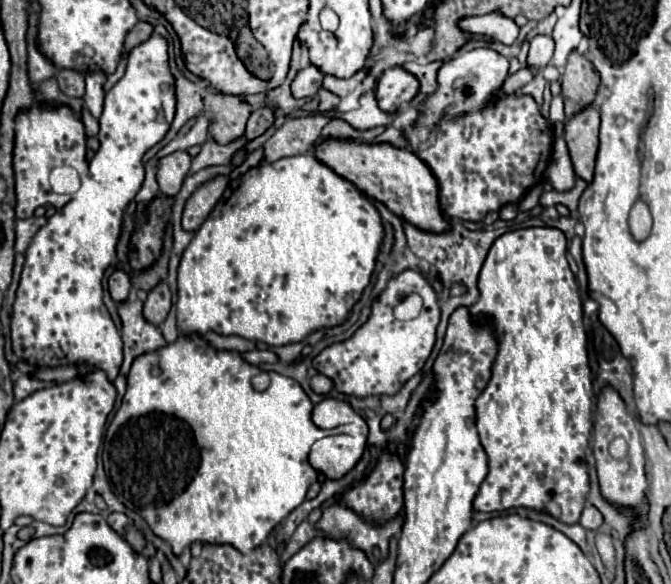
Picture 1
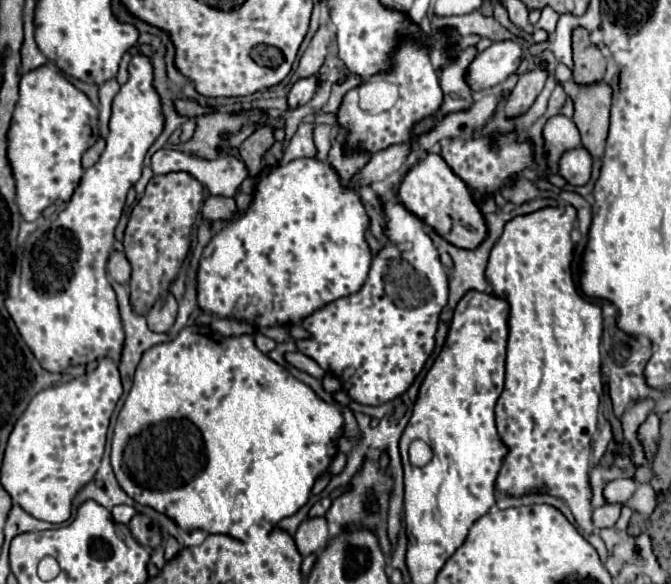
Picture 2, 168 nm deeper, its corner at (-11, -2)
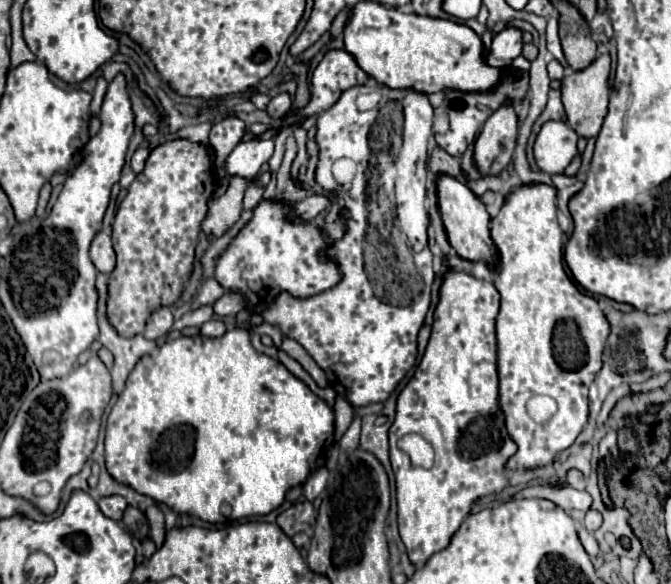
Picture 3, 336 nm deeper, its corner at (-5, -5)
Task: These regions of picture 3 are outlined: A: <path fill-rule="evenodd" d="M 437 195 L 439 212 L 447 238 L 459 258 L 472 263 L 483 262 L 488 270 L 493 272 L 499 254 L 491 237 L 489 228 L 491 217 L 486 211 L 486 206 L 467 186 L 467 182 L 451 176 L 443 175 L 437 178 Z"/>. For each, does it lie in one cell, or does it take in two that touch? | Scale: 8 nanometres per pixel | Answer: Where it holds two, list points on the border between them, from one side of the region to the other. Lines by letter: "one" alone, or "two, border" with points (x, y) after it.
A: one

